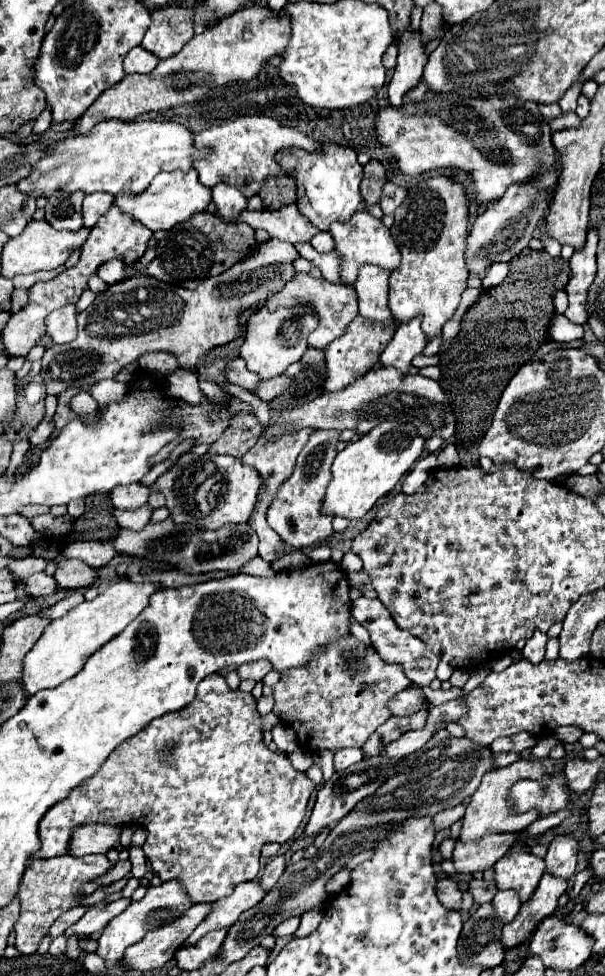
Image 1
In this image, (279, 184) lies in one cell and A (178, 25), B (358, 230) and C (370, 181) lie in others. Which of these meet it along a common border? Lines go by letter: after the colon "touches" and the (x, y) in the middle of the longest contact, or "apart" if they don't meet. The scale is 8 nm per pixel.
A: apart
B: apart
C: apart

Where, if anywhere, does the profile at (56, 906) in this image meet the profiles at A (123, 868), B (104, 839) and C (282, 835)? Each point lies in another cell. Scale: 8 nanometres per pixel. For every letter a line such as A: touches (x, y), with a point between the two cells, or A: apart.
A: touches (104, 874)
B: touches (86, 854)
C: touches (51, 857)

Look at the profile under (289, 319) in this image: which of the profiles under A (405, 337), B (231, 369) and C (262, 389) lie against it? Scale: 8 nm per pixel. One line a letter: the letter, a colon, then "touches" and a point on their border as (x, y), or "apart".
A: apart
B: touches (249, 369)
C: touches (271, 377)

